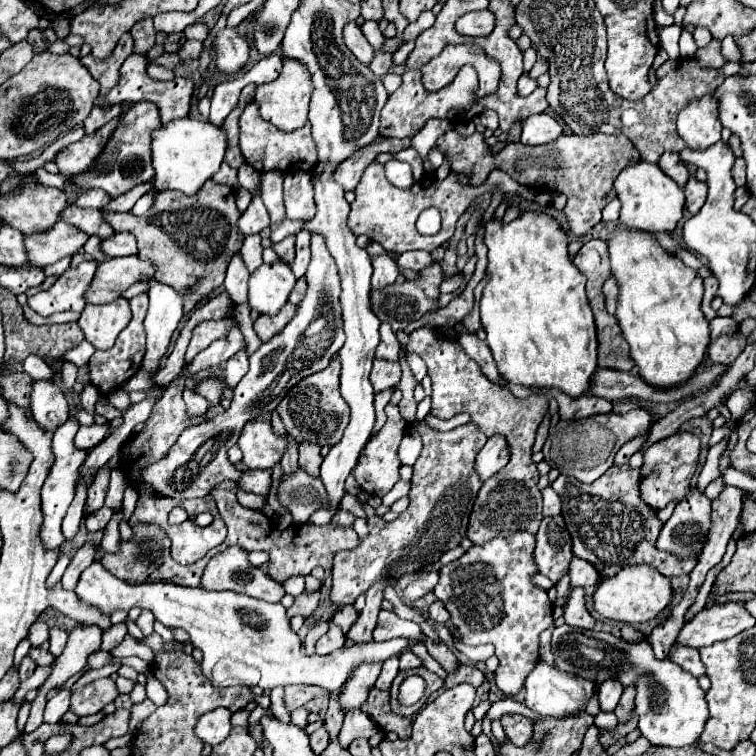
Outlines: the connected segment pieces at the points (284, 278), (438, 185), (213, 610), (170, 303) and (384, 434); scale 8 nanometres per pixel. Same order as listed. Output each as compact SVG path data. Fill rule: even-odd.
M263 263L249 277L249 305L263 315L277 315L281 305L287 303L295 277L285 263Z
M373 161L367 171L363 173L359 185L355 189L355 201L349 213L349 229L355 235L367 235L371 241L377 241L379 245L383 245L383 249L391 249L395 253L405 253L405 251L427 251L431 253L433 249L441 247L445 241L449 241L449 237L455 231L457 219L463 215L463 211L471 205L473 199L481 197L483 193L491 193L495 189L495 185L505 193L511 195L515 199L527 199L531 201L535 197L535 191L531 191L529 187L523 187L515 181L511 181L511 177L507 177L507 173L495 169L489 173L487 181L481 187L473 187L473 185L461 185L457 179L457 173L449 173L447 179L439 181L435 178L424 178L420 182L415 182L411 189L399 189L395 185L391 185L385 177L385 167L379 165L377 161ZM427 207L437 207L441 211L443 217L443 227L435 237L425 237L415 229L415 221L419 217L419 213Z
M95 559L83 573L77 585L77 595L81 601L91 603L95 607L99 607L105 615L123 609L129 611L133 607L139 609L149 609L157 621L161 621L165 627L181 627L191 635L191 643L201 649L203 653L203 661L201 661L201 671L203 675L211 681L211 685L215 685L217 689L225 689L233 687L233 685L245 685L245 687L255 687L259 685L261 689L273 689L273 687L285 687L285 685L295 685L295 683L303 683L303 685L315 685L321 687L325 691L335 691L351 673L351 669L359 667L361 663L373 663L373 661L385 661L391 655L401 655L401 651L407 647L407 639L389 639L383 643L371 641L371 643L363 643L363 645L353 645L349 649L337 649L335 653L329 653L325 657L321 655L303 655L299 651L299 637L295 635L287 635L287 627L291 627L291 619L287 617L287 611L281 603L267 603L267 601L259 601L253 597L245 597L239 593L231 593L231 591L205 591L205 589L191 589L189 587L181 587L175 583L143 583L143 585L129 585L121 579L117 579L115 575L111 575L99 559Z
M145 277L143 281L149 285L149 311L145 317L147 351L143 357L143 369L155 373L161 367L161 359L183 317L183 299L175 289L157 283L153 277Z
M387 405L385 407L385 413L389 415L387 417L387 423L383 425L383 429L373 437L369 439L369 443L365 445L361 457L359 457L359 463L357 463L357 469L353 469L353 475L359 483L359 487L369 493L369 495L377 495L377 497L383 497L387 491L391 491L391 487L399 481L399 457L397 457L397 449L399 449L399 443L407 431L407 421L401 417L399 413L399 407L397 405Z

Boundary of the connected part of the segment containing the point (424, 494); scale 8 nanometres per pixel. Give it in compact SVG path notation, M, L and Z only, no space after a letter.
M415 421L413 425L423 441L423 451L415 463L413 487L409 493L411 503L407 511L391 523L383 519L379 519L379 523L369 523L367 537L359 539L355 549L335 555L333 587L329 593L329 601L335 609L353 605L373 583L389 575L401 579L403 575L415 575L425 565L437 563L443 551L459 547L459 541L465 537L469 513L483 485L475 473L475 457L487 437L475 423L461 425L447 433L431 429L425 421Z

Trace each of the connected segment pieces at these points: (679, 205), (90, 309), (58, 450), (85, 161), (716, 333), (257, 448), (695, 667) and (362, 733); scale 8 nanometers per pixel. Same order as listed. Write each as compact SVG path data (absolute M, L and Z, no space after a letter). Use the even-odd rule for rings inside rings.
M637 163L629 165L621 171L621 175L615 181L617 197L621 201L621 217L619 223L629 229L641 229L649 233L673 233L677 223L683 217L683 205L685 205L685 193L671 177L667 177L659 165L653 163Z
M119 297L107 305L87 305L81 313L79 325L85 333L85 339L95 349L111 349L117 335L129 325L129 321L129 301Z
M71 417L67 423L59 425L59 429L55 431L55 437L53 437L53 453L55 453L55 465L49 473L49 477L45 479L45 485L41 489L41 497L43 497L43 527L41 527L41 539L43 539L43 545L47 549L55 549L59 545L65 543L65 537L63 537L63 531L61 531L61 521L65 517L65 511L69 507L69 503L73 501L73 493L75 493L75 485L77 485L77 479L79 479L79 469L85 461L85 451L79 451L75 449L73 445L73 437L79 429L79 421L75 417Z
M109 121L107 125L103 125L103 129L97 129L91 135L85 135L81 141L71 143L67 147L63 147L57 155L55 155L55 165L59 167L61 175L77 175L87 171L95 159L101 155L109 135L113 133L113 129L117 127L117 121Z
M715 317L709 323L709 329L711 329L711 341L707 347L709 359L713 363L731 365L747 345L747 339L741 335L739 325L731 317Z
M255 419L243 427L237 445L243 453L243 463L249 469L271 469L279 463L289 439L289 435L277 437L269 421Z
M673 645L669 657L671 657L673 663L677 663L681 669L691 673L693 677L703 677L705 675L705 665L701 663L697 649L683 647L683 645Z
M353 709L351 713L345 713L345 721L339 733L339 743L343 747L349 747L349 743L357 737L373 737L377 733L377 725L367 717L361 709Z

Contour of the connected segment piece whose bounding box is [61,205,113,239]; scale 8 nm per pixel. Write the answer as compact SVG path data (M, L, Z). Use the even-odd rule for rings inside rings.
M69 205L69 209L63 211L61 221L75 225L83 233L95 233L101 239L113 235L113 227L105 221L105 217L99 209L81 209L77 205Z

